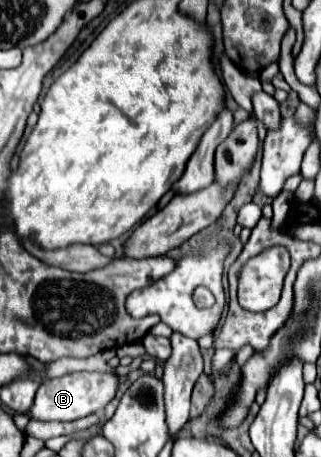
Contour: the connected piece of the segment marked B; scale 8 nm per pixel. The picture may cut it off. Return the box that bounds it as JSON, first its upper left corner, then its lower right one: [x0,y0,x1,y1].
[32,371,118,421]

